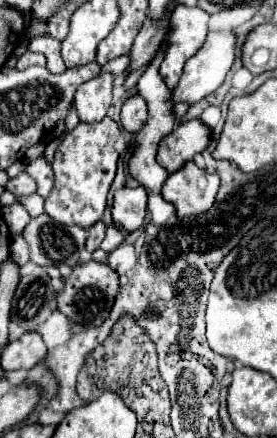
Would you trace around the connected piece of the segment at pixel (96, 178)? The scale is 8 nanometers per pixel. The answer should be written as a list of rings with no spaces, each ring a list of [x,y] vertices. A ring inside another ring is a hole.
[[[105,117],[99,123],[83,125],[79,123],[59,145],[53,161],[53,189],[45,199],[45,213],[63,225],[77,225],[83,229],[93,227],[101,221],[107,193],[117,171],[119,153],[115,149],[115,139],[119,137],[119,125]]]

